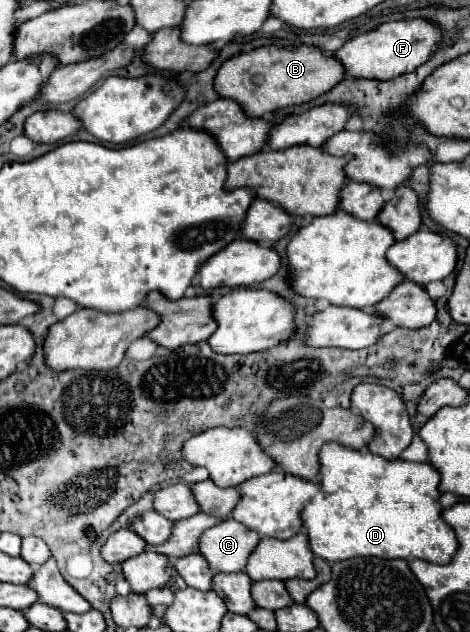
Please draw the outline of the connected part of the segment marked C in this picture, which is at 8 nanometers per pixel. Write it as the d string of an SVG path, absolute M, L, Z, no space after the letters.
M230 519L202 533L200 553L208 559L212 569L220 573L238 573L244 571L244 565L258 543L260 535L256 531Z

